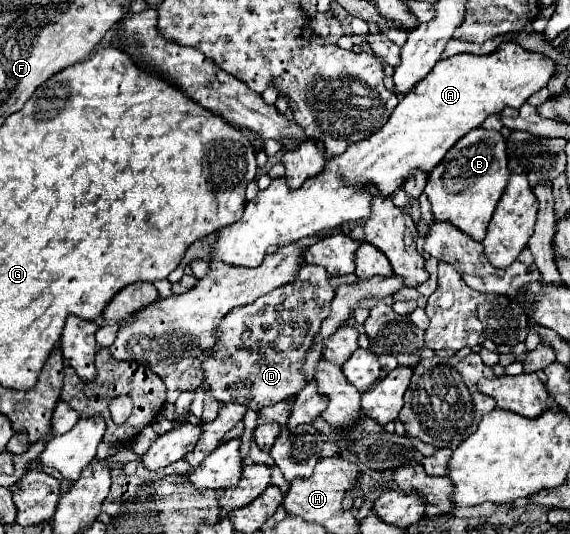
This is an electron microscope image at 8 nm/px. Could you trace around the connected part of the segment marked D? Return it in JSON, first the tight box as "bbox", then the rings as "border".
{"bbox":[205,264,335,410],"border":[[[303,264],[299,272],[299,280],[295,284],[277,288],[271,294],[261,296],[255,300],[251,306],[235,308],[235,312],[229,312],[221,320],[221,334],[217,338],[217,346],[213,348],[213,354],[205,360],[205,382],[209,384],[211,394],[219,402],[237,402],[253,410],[261,410],[265,406],[273,406],[277,402],[287,400],[289,396],[299,394],[307,380],[303,374],[303,364],[307,350],[311,348],[315,336],[319,334],[321,322],[329,316],[331,312],[331,300],[335,292],[329,284],[329,276],[323,268],[313,266],[313,264]]]}

